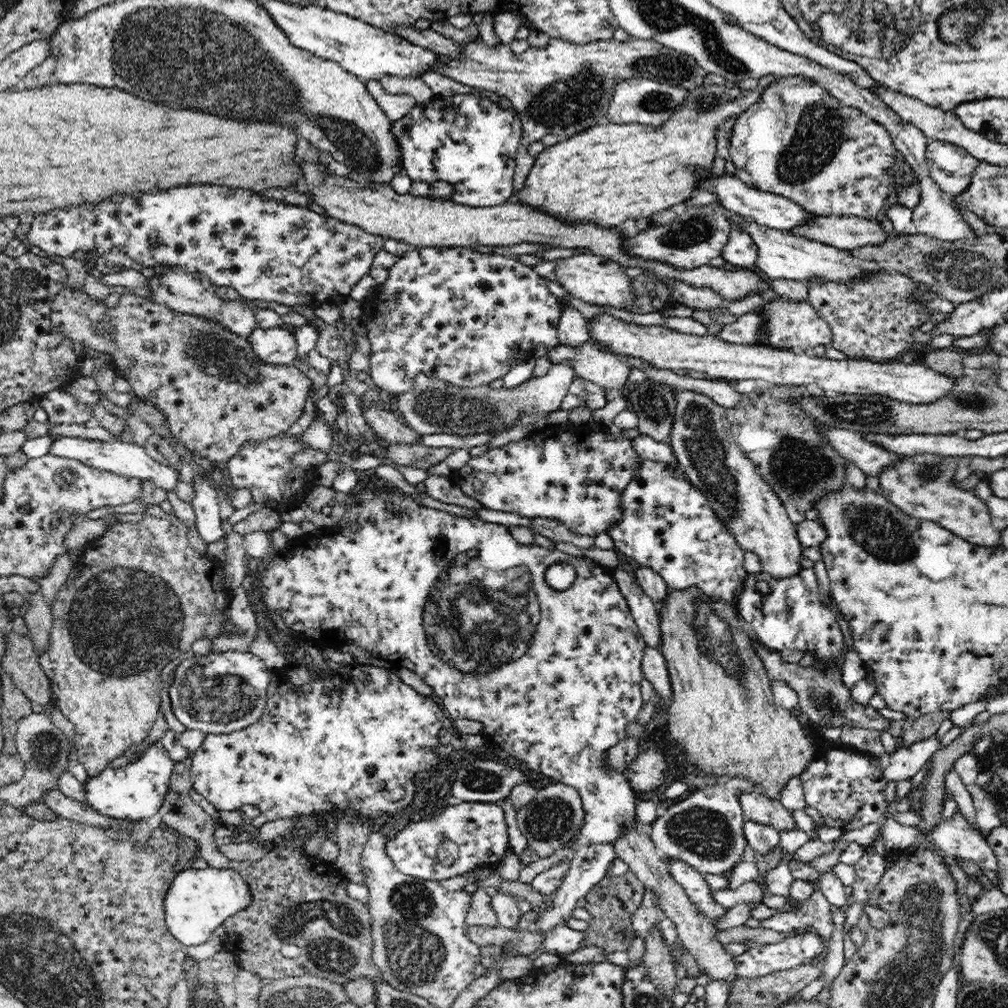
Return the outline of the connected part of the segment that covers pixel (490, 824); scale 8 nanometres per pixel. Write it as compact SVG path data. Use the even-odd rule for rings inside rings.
M452 801L436 816L412 822L395 838L387 838L386 846L390 858L402 874L436 883L485 867L495 869L498 862L506 856L508 847L508 828L502 807L497 803L464 801ZM446 841L459 847L458 858L449 867L444 866L437 857L437 851Z

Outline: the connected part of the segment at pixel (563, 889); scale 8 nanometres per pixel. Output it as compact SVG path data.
M602 843L581 846L575 851L575 855L570 860L567 874L563 880L563 884L554 894L552 894L552 908L542 912L536 922L532 925L532 929L540 931L540 933L547 933L556 925L564 924L564 921L570 918L572 911L576 908L576 902L579 898L585 898L586 894L596 886L596 884L603 881L612 866L612 862L616 860L616 851L614 851L614 844Z

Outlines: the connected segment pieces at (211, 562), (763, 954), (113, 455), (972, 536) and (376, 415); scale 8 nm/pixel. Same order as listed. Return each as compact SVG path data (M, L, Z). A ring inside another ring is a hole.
M150 505L148 513L139 522L118 522L108 527L98 540L86 545L90 553L82 556L79 560L72 564L80 571L80 576L74 582L68 581L65 576L62 582L64 587L60 590L56 600L50 604L50 611L54 618L54 626L50 633L50 650L46 654L38 653L38 663L44 669L44 673L50 679L51 690L53 693L53 701L74 725L75 734L75 750L77 759L80 764L86 768L88 776L94 778L102 771L108 768L108 764L116 758L120 758L134 744L140 744L148 732L154 726L158 715L160 714L160 702L162 692L162 670L166 664L170 662L180 662L184 654L191 654L192 644L196 640L203 638L214 639L223 632L221 627L224 620L230 620L227 615L227 607L232 596L231 590L226 587L224 581L223 564L214 558L208 556L200 556L195 552L188 542L188 529L183 520L180 520L173 513L166 513L160 505ZM154 548L157 548L158 554L153 554Z
M808 928L786 935L776 944L753 945L734 957L737 976L756 978L785 971L820 956L824 948L824 937Z
M57 437L54 444L50 446L48 454L76 459L82 461L85 465L94 468L101 468L108 472L113 472L126 478L137 478L141 482L153 482L162 490L170 492L178 486L178 474L166 465L162 465L148 455L143 446L123 440L98 441L81 439L80 437Z
M914 454L900 458L896 466L884 468L880 474L880 488L884 496L900 510L917 519L936 521L960 538L978 546L1002 546L1001 531L991 524L991 516L982 499L972 490L961 489L952 481L958 464L956 456L941 454Z
M364 397L359 399L366 423L373 428L384 443L416 444L420 440L421 434L406 425L392 410L378 409L370 406L370 403Z

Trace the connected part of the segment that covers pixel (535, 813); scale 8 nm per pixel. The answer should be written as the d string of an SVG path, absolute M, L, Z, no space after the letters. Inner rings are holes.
M555 782L536 789L534 799L516 811L516 818L528 846L542 860L572 843L581 834L580 828L585 824L585 808L577 788Z

